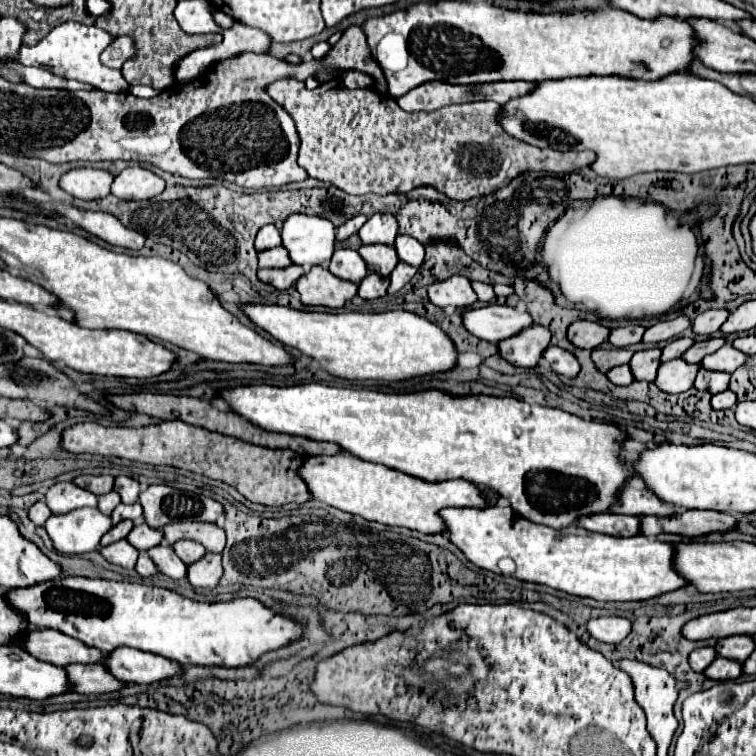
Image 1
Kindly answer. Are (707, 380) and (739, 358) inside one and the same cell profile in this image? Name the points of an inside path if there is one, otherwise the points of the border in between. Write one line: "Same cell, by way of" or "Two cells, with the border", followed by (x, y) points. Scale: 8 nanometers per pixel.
Two cells, with the border (701, 367), (704, 367), (704, 369), (709, 369), (710, 371), (721, 371), (731, 374)

